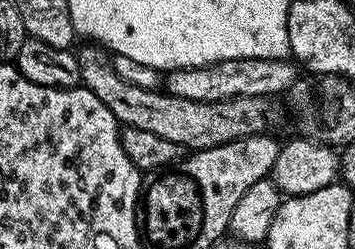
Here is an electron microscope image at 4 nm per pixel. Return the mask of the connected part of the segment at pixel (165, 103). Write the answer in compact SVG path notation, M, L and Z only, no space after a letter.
M83 44L77 50L79 59L79 77L82 85L93 92L93 96L97 96L97 100L101 100L101 104L105 104L105 108L109 108L109 112L113 112L113 116L124 127L136 130L137 128L145 128L145 132L153 132L156 136L161 136L165 140L169 140L173 144L177 144L184 151L194 152L196 150L204 150L205 148L217 148L221 144L229 144L230 142L239 142L242 138L253 138L257 134L264 133L268 129L267 125L271 122L271 102L265 98L230 98L229 100L217 100L210 102L209 100L185 100L176 94L160 92L155 90L146 90L143 86L134 86L131 82L126 82L117 71L111 67L112 59L109 57L108 51L98 44Z

